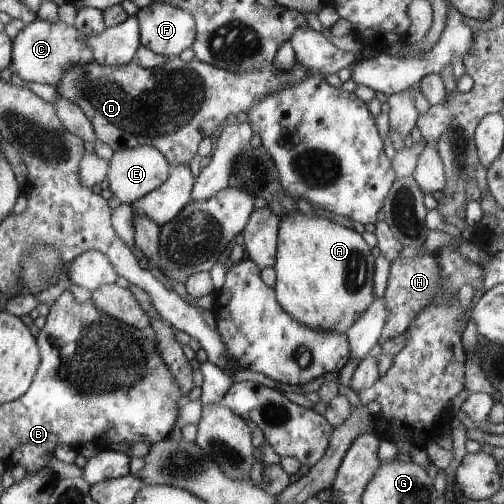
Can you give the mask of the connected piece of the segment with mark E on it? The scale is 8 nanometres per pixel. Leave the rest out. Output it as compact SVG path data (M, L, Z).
M144 145L122 149L113 153L109 161L108 182L110 191L122 204L131 205L135 200L166 183L171 176L172 168L171 162L167 160L164 153L152 146Z

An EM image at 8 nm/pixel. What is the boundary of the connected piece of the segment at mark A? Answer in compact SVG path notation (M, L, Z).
M298 210L288 212L279 219L282 222L279 224L278 254L273 266L276 271L274 288L279 303L300 324L306 324L308 328L348 332L348 328L358 320L360 314L368 310L368 306L376 298L373 283L375 257L370 252L370 246L358 232L352 232L350 227L324 216L306 215Z

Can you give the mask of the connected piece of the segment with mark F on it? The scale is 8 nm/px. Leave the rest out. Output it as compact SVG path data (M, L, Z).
M150 3L136 13L142 46L156 54L178 57L198 38L195 16L169 4Z

